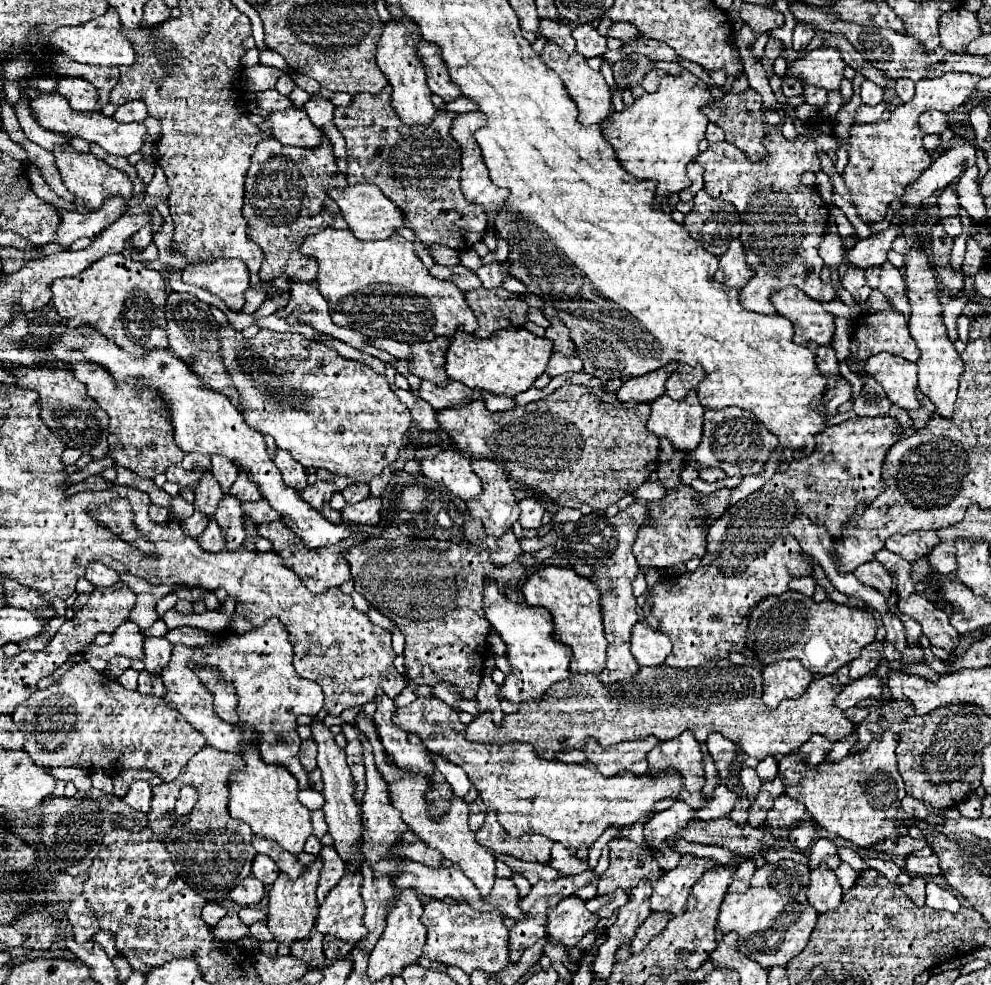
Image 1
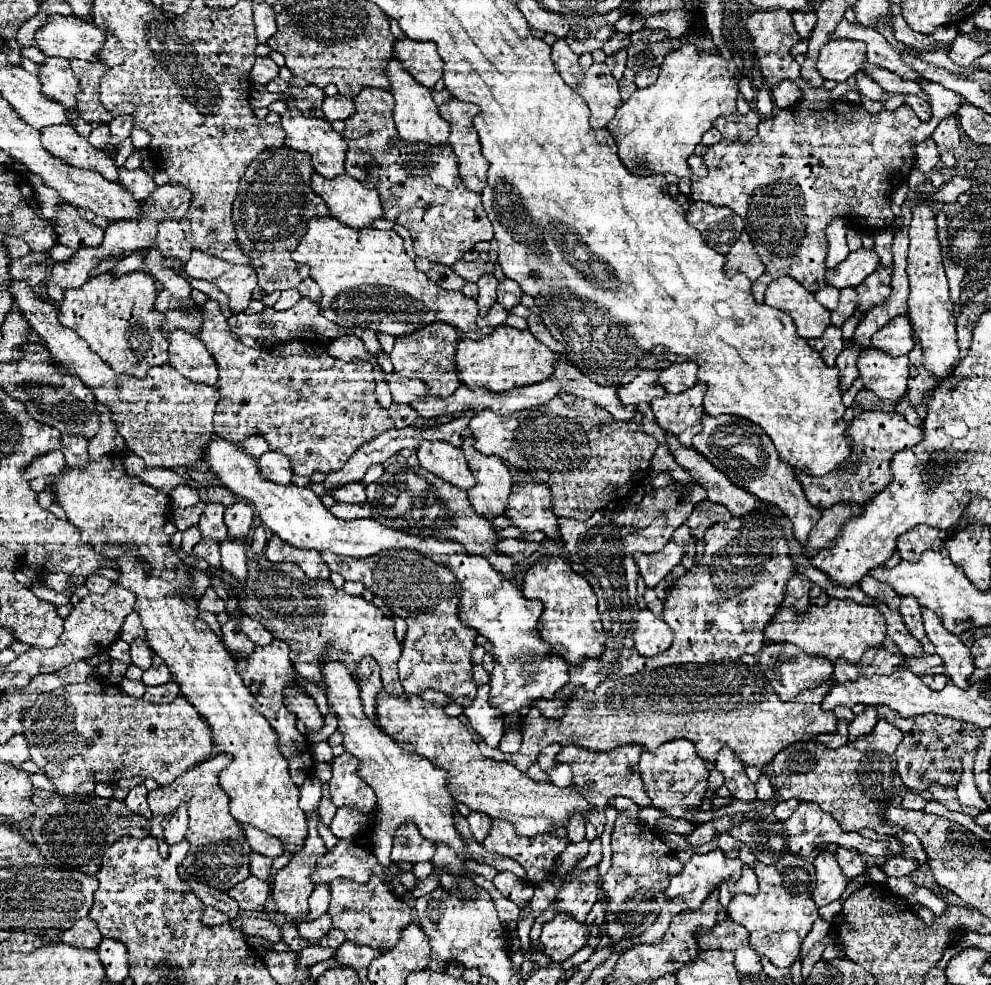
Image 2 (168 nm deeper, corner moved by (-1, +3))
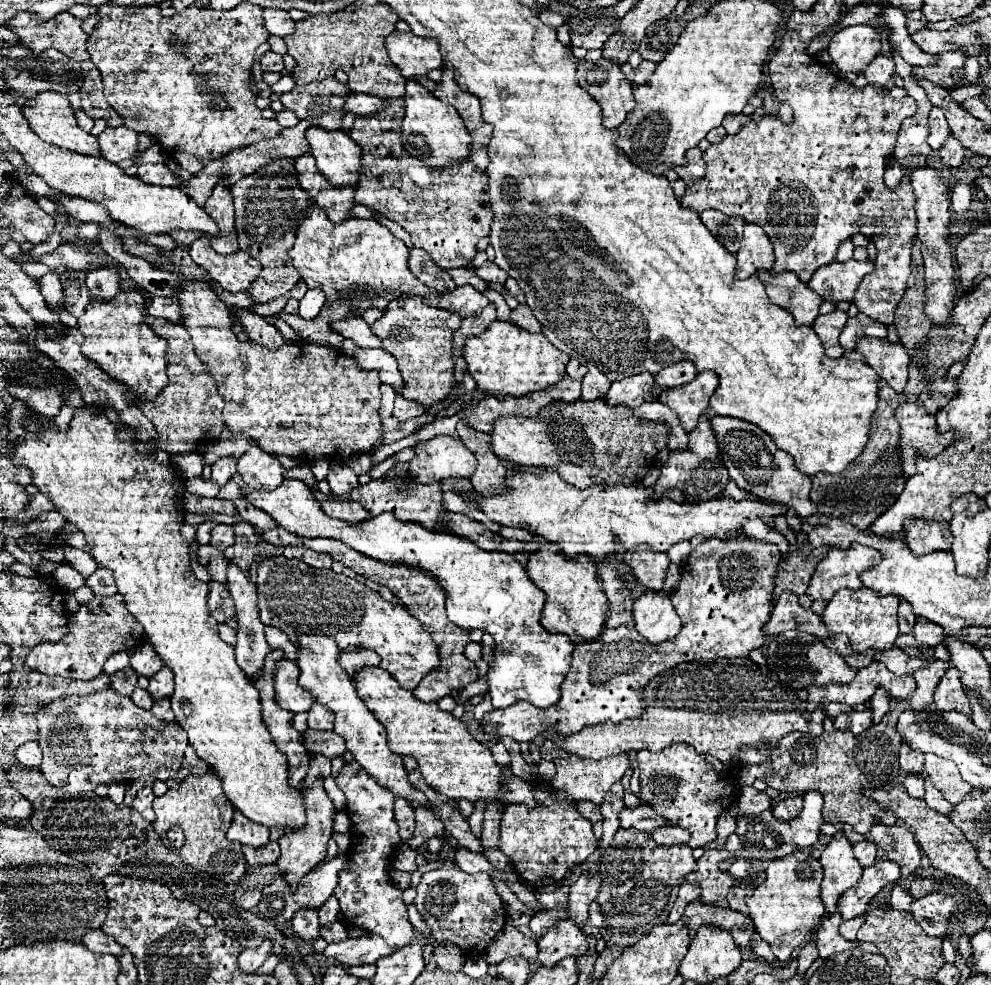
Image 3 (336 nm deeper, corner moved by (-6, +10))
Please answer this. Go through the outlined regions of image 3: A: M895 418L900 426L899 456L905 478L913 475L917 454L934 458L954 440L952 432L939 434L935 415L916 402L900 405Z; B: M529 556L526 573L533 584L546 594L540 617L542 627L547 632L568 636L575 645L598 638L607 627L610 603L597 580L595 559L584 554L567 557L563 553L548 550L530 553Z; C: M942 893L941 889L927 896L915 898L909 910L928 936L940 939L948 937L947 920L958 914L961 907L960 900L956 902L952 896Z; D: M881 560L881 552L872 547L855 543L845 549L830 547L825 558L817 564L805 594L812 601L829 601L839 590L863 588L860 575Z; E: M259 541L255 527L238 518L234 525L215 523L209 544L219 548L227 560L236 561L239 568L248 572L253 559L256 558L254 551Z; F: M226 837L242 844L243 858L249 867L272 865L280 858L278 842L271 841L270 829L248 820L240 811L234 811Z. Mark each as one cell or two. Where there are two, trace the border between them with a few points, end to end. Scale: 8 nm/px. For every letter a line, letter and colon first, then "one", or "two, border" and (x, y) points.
A: one
B: one
C: one
D: one
E: two, border (233, 525), (234, 541), (230, 546), (222, 550)
F: two, border (270, 842), (262, 847), (242, 845)

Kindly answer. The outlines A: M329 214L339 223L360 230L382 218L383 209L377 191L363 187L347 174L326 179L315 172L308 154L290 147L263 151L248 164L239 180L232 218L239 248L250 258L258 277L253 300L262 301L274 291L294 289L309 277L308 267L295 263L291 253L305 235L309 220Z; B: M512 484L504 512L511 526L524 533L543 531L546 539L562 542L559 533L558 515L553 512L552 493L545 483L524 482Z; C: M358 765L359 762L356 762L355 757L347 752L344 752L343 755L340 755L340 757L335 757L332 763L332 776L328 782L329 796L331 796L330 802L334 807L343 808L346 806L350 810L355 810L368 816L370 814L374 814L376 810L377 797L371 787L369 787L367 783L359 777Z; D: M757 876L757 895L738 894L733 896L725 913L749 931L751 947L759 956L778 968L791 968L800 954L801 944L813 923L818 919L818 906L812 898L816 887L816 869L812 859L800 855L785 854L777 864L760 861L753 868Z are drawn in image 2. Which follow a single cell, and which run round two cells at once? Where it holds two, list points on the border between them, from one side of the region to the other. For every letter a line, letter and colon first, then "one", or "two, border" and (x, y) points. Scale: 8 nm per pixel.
A: two, border (315, 172), (309, 177), (310, 188), (322, 200), (330, 213)
B: one
C: one
D: one

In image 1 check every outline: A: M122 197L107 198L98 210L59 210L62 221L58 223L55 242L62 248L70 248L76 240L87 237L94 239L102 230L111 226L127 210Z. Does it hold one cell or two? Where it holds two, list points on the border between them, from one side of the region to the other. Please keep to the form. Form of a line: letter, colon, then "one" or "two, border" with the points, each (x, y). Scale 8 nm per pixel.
A: one

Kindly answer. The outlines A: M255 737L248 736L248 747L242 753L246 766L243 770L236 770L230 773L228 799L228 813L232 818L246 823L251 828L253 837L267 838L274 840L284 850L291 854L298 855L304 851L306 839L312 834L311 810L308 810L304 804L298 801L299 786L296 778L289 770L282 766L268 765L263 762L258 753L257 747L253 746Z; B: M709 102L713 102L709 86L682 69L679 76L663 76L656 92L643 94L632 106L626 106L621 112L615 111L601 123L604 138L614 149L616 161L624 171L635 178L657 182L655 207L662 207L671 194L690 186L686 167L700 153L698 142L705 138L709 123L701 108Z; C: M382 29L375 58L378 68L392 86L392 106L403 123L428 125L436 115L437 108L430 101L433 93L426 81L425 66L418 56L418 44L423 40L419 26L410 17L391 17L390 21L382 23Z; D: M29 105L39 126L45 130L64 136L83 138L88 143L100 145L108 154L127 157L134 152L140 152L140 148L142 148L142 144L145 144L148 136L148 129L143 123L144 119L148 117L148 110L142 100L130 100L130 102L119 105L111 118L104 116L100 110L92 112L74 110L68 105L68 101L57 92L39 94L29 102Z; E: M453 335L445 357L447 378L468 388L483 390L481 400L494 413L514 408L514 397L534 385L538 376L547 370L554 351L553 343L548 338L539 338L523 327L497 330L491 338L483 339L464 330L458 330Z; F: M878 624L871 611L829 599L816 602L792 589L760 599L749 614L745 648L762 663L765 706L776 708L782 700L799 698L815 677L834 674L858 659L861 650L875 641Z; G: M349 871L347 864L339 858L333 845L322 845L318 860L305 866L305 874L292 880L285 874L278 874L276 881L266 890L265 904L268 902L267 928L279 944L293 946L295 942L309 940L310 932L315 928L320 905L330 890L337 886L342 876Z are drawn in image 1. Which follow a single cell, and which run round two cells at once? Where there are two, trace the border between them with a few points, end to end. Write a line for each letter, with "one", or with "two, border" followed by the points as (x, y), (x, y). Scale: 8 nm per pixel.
A: one
B: one
C: one
D: two, border (112, 117), (122, 122), (137, 121), (142, 123)
E: two, border (484, 392), (499, 395), (513, 397)
F: two, border (763, 667), (780, 659), (795, 658), (815, 676)
G: two, border (319, 859), (318, 880), (315, 890), (315, 896), (319, 902)

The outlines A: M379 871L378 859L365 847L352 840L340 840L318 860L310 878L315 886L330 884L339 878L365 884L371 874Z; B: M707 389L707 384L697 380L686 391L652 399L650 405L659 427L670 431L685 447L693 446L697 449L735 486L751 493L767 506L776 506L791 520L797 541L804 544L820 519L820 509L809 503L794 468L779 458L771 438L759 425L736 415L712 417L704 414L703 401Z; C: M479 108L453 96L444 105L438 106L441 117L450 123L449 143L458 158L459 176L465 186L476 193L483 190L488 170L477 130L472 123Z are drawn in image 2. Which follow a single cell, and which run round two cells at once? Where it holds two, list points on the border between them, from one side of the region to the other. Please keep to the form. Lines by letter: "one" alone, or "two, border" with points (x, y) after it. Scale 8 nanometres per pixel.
A: one
B: two, border (704, 414), (701, 417), (701, 429), (691, 440), (692, 445)
C: one

